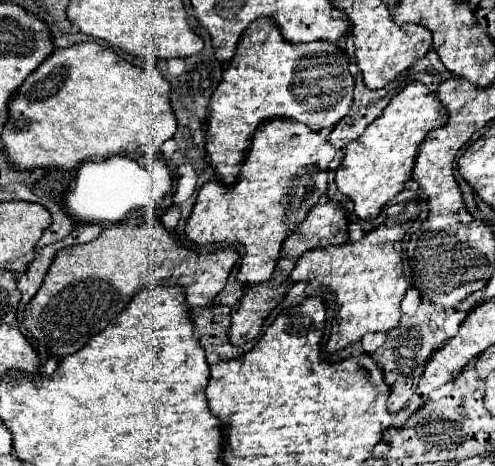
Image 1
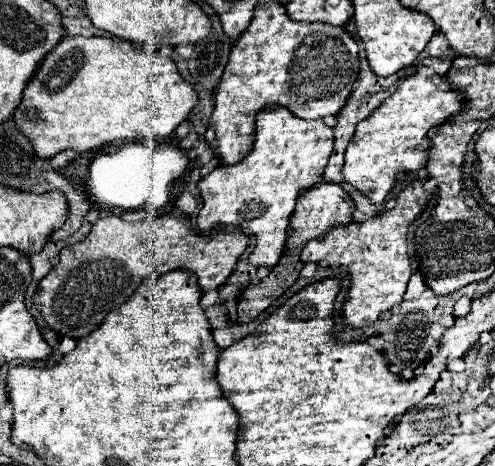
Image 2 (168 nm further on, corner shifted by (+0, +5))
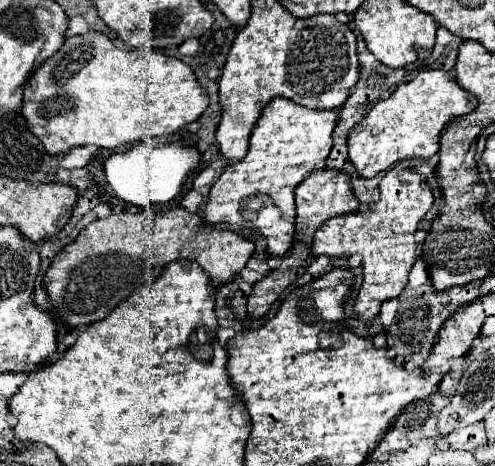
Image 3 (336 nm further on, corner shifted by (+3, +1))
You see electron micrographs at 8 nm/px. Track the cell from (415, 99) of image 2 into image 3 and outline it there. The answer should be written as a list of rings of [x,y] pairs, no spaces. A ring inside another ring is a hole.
[[[424,70],[414,80],[400,84],[388,100],[374,104],[366,118],[354,126],[348,136],[350,160],[362,178],[374,178],[398,160],[430,158],[440,150],[442,128],[454,118],[470,114],[476,106],[476,96],[458,86],[454,72]]]

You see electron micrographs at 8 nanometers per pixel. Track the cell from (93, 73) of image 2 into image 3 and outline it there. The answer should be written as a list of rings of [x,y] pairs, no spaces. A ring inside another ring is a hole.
[[[86,32],[66,38],[62,48],[50,56],[26,82],[22,116],[28,128],[40,138],[50,156],[68,152],[76,146],[94,144],[98,148],[124,148],[146,138],[170,136],[178,128],[198,120],[208,108],[208,90],[196,80],[194,70],[178,58],[154,50],[118,50],[116,42],[102,32]]]

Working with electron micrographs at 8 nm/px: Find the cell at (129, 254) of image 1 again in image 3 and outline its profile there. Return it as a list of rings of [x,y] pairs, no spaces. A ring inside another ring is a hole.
[[[182,206],[170,208],[166,212],[154,212],[154,210],[142,210],[136,214],[120,212],[120,214],[110,214],[106,218],[100,218],[88,224],[72,244],[60,250],[54,256],[50,268],[46,270],[44,288],[48,296],[52,298],[52,304],[56,306],[60,318],[68,326],[80,328],[80,326],[88,326],[92,322],[102,320],[104,316],[108,316],[108,312],[112,312],[112,308],[116,308],[136,288],[154,282],[162,274],[168,262],[174,262],[180,258],[194,260],[204,268],[204,272],[210,276],[212,282],[226,284],[234,280],[234,276],[240,274],[240,270],[246,266],[254,250],[256,250],[254,242],[238,236],[232,230],[216,230],[216,228],[210,228],[208,224],[202,224],[200,214],[192,214]]]

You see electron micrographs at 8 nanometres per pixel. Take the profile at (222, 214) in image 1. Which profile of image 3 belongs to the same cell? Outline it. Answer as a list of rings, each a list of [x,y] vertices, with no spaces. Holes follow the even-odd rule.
[[[282,96],[272,98],[252,130],[248,154],[232,162],[212,186],[204,210],[206,222],[226,222],[258,230],[268,240],[268,254],[284,256],[292,246],[296,230],[294,188],[326,162],[332,150],[336,116],[336,110],[310,110]]]

